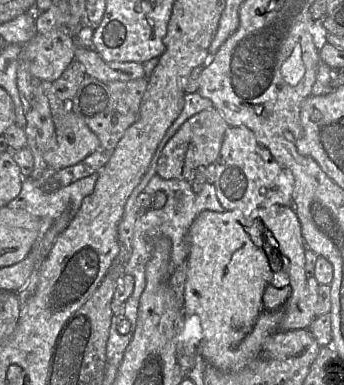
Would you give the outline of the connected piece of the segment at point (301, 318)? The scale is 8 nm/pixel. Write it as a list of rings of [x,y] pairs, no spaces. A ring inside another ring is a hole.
[[[313,276],[308,277],[307,295],[297,305],[287,305],[279,330],[308,329],[316,318],[315,304],[320,284]]]

